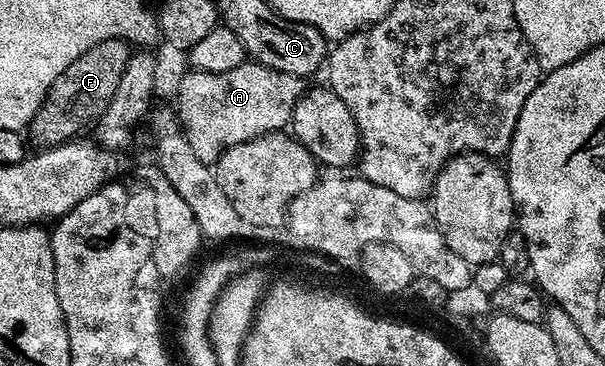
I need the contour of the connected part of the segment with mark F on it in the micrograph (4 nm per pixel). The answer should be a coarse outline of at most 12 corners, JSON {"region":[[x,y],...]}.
{"region":[[124,39],[84,51],[28,126],[39,145],[79,136],[115,96]]}

